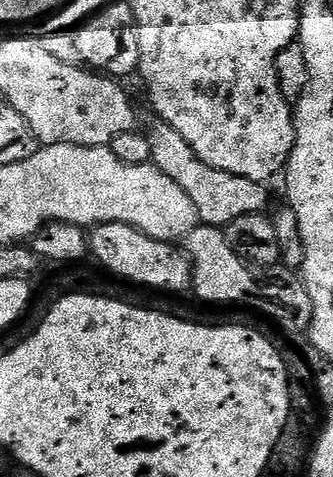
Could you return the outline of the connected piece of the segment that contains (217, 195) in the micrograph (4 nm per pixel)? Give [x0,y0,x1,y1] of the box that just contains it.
[146,119,269,227]

